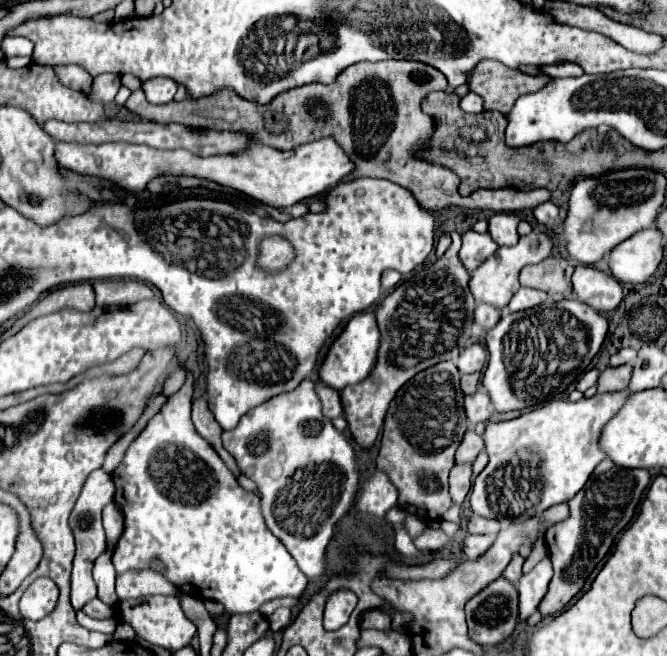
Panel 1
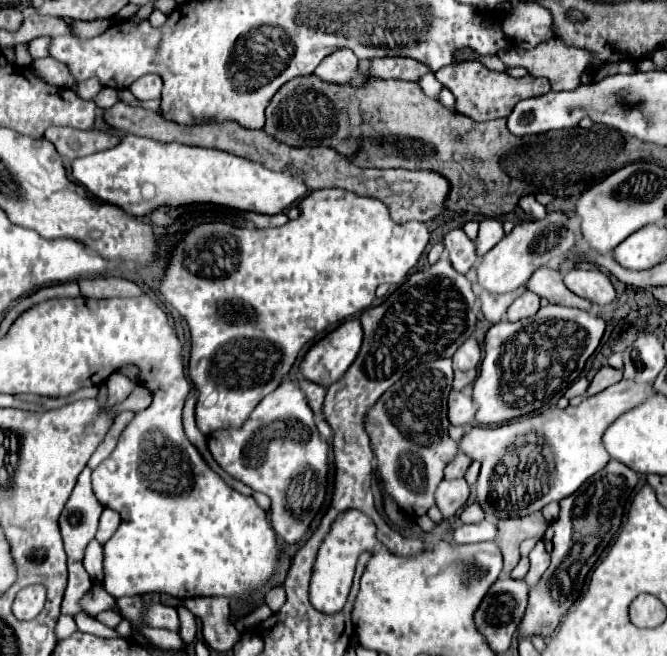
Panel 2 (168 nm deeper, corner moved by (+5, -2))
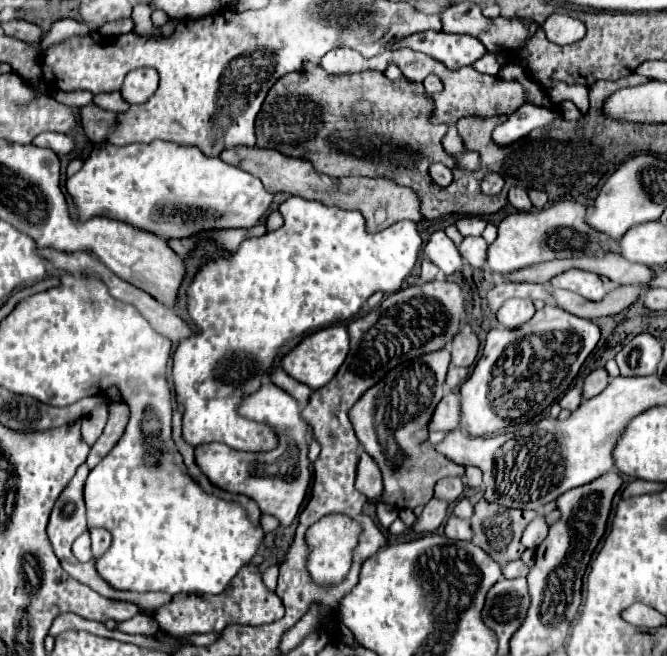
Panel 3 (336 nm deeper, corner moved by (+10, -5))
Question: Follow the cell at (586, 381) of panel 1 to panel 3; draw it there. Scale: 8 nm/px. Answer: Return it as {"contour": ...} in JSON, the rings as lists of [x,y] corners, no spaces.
{"contour":[[[572,388],[572,390],[568,390],[568,392],[562,396],[560,406],[562,406],[562,408],[568,408],[568,410],[576,410],[576,408],[580,406],[580,402],[582,402],[582,392],[576,390],[576,388]]]}

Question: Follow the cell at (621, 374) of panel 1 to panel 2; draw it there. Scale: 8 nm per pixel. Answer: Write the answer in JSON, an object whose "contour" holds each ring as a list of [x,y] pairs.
{"contour":[[[605,365],[605,367],[601,367],[601,369],[597,371],[597,375],[593,377],[593,381],[591,381],[589,389],[587,389],[587,395],[601,393],[603,389],[607,389],[607,387],[613,385],[613,383],[617,383],[619,379],[623,379],[623,373],[621,373],[619,369],[613,369],[613,367]]]}

